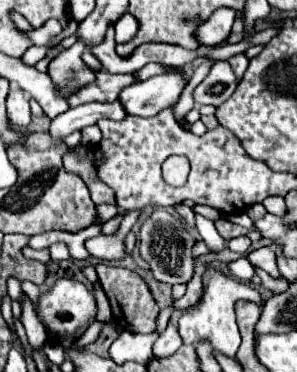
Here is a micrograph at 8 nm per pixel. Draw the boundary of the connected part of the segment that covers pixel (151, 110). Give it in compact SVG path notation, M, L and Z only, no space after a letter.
M173 68L145 82L137 82L137 84L131 84L129 88L123 88L119 94L119 100L129 114L149 118L165 108L173 108L185 86L187 86L187 80L183 70Z

